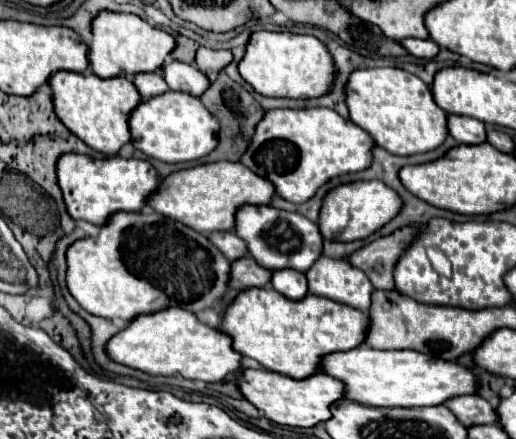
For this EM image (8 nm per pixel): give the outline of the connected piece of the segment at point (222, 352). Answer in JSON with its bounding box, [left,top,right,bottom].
[107,309,241,383]

